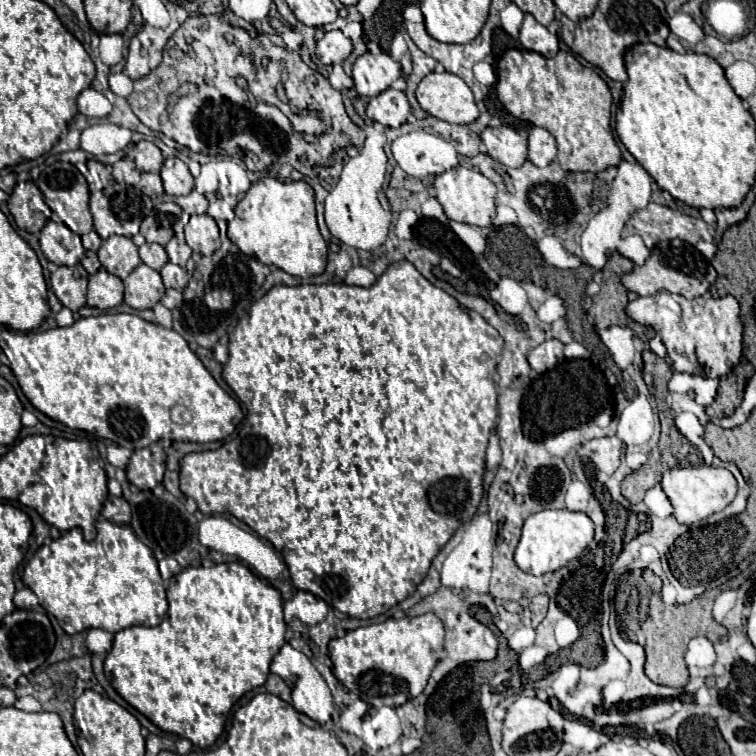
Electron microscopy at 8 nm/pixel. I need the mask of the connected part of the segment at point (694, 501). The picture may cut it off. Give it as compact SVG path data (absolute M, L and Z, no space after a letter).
M688 466L688 468L670 468L664 472L662 476L662 490L666 492L666 496L670 498L672 506L674 506L674 518L680 524L694 524L698 520L708 518L714 512L724 510L736 496L738 484L736 478L732 476L730 470L726 468L716 468L716 466Z

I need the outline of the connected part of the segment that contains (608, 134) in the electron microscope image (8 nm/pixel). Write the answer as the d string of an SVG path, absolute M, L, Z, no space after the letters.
M508 50L498 62L496 94L512 116L542 126L556 138L556 160L564 170L602 172L620 164L622 152L610 128L610 88L598 72L582 66L570 52L546 58L530 50Z

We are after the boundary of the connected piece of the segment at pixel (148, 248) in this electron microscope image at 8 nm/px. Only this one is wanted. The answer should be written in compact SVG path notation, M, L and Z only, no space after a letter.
M148 242L144 246L140 246L140 258L146 266L150 266L154 270L160 270L168 262L166 250L160 244L148 244Z

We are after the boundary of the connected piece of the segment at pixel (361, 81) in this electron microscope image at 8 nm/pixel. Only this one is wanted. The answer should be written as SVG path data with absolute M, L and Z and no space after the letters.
M366 52L354 62L352 70L354 88L362 98L378 96L400 76L402 76L400 62L396 62L388 52L380 52L376 56Z

